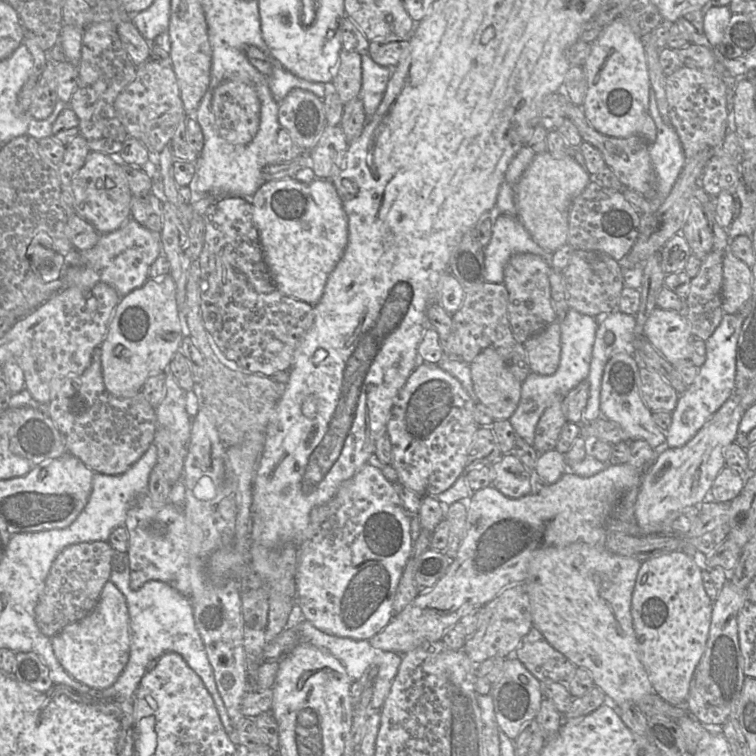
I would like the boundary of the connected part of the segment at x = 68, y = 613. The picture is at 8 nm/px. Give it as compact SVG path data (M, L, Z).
M95 541L67 546L58 554L35 607L35 620L44 635L51 638L95 608L104 585L109 581L115 552L108 541Z

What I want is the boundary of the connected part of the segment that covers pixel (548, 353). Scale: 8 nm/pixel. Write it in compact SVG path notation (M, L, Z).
M555 321L523 343L531 372L552 375L558 369L561 356L561 331Z

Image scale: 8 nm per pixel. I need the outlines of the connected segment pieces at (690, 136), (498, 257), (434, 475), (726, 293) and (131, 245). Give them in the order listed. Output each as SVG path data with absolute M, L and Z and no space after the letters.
M683 66L666 76L665 89L670 124L681 141L686 159L705 148L714 148L722 143L728 132L728 113L726 85L720 78L712 73Z
M494 213L492 235L483 251L484 278L492 283L503 283L504 268L514 254L532 253L544 258L552 254L534 242L518 217L504 213Z
M419 362L399 391L386 428L392 446L391 466L397 472L399 483L420 497L437 497L449 489L465 474L468 452L479 428L474 419L474 402L461 383L437 364Z
M726 250L722 265L722 308L727 314L735 314L752 296L752 270L730 250Z
M131 217L117 230L100 234L95 246L80 251L78 262L63 271L63 288L91 289L97 283L105 283L123 297L149 279L150 266L161 253L161 235L143 227Z

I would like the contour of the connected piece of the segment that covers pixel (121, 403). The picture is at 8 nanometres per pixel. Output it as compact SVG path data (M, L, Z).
M94 349L88 367L79 375L68 377L49 402L49 417L62 434L67 450L94 472L108 475L128 470L154 442L158 428L155 409L142 391L132 397L119 398L106 389L101 368L101 349Z

